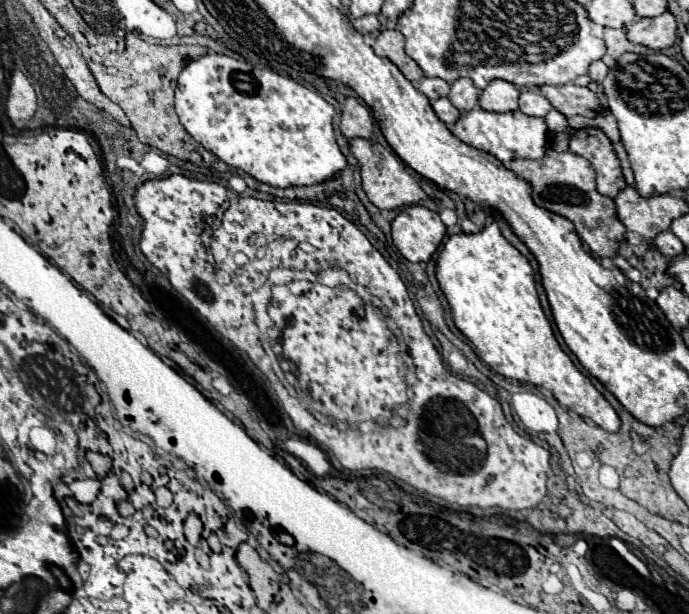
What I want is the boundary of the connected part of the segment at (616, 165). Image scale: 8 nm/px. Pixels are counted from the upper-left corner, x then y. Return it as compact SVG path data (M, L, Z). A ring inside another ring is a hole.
M599 128L575 130L569 140L569 152L583 156L591 162L597 176L597 190L607 198L617 198L617 194L627 186L621 160L609 142L609 138Z

